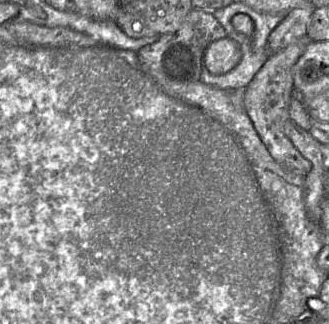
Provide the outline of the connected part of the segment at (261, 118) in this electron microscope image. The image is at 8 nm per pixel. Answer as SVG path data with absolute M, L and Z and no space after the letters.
M302 37L282 52L271 55L248 84L244 97L246 111L271 156L287 173L302 176L306 176L311 171L312 163L294 146L286 133L286 124L291 123L299 128L290 117L291 96L293 95L292 68L310 42L308 38Z

